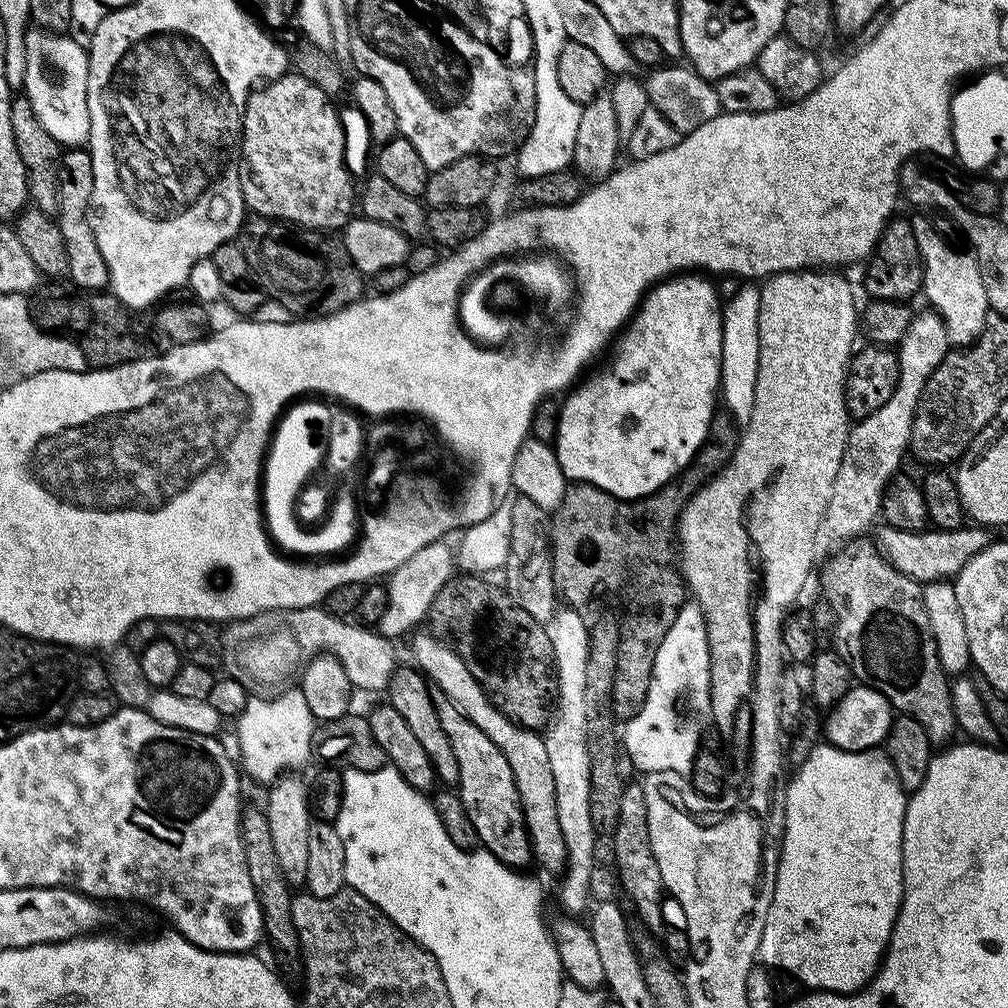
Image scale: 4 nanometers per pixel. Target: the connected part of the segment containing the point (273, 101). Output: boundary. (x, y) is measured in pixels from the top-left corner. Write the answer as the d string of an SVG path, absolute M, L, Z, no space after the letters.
M285 74L269 79L248 97L248 105L244 107L244 135L240 141L240 156L242 157L240 160L240 185L244 195L244 206L249 213L257 212L260 218L271 218L276 222L289 220L290 223L296 224L292 226L299 226L304 230L336 230L332 228L340 230L353 218L358 192L355 187L352 189L354 177L344 165L344 131L337 105L332 104L335 103L322 90L318 90L318 86L314 86L314 82L310 82L305 76L299 74Z

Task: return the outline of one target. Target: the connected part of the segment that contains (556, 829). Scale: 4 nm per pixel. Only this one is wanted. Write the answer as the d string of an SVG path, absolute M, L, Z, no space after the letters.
M417 631L411 637L415 667L419 668L435 687L440 688L442 694L446 694L450 702L454 702L454 706L458 706L458 710L462 710L462 714L466 714L466 718L474 722L474 726L480 727L490 737L490 742L494 742L494 746L502 750L502 754L506 754L506 762L510 762L510 770L514 770L514 782L518 786L535 863L540 863L548 872L563 873L568 862L568 850L562 836L562 826L558 826L554 774L550 774L550 758L546 755L543 735L506 718L506 714L502 714L502 710L494 706L476 675L468 669L468 660L461 656L447 639L439 635L431 636L424 631Z

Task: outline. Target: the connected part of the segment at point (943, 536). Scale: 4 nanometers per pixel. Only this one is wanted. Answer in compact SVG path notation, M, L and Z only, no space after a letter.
M880 526L875 529L874 543L881 556L893 564L903 576L921 582L954 578L990 542L989 529L984 526L963 526L958 529L911 532Z

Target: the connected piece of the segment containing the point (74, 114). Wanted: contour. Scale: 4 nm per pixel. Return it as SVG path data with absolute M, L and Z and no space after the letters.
M29 27L25 34L26 74L22 89L30 106L34 106L34 114L38 122L42 122L42 130L50 134L65 149L78 148L88 143L90 134L90 110L88 109L88 50L87 47L72 40L71 35L48 32L45 28Z

